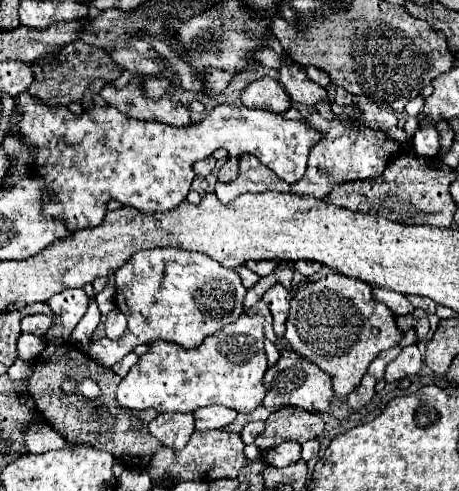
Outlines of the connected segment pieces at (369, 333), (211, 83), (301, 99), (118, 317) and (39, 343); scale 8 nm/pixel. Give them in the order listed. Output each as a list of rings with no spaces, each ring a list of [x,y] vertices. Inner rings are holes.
[[[332,272],[318,282],[300,286],[290,302],[290,316],[286,320],[286,340],[294,352],[320,366],[332,376],[334,394],[348,396],[366,374],[370,362],[388,348],[398,346],[402,332],[396,326],[392,310],[376,302],[372,286]]]
[[[208,70],[208,74],[204,78],[206,78],[204,84],[206,84],[206,94],[208,96],[220,94],[230,84],[230,80],[232,80],[232,76],[222,72],[222,70]]]
[[[282,64],[280,68],[280,82],[284,84],[290,98],[298,104],[314,108],[320,102],[330,102],[326,90],[314,82],[310,82],[304,74],[304,68],[298,64]]]
[[[112,310],[106,316],[106,336],[118,338],[126,330],[126,316],[120,310]]]
[[[20,334],[20,338],[18,338],[18,356],[24,360],[36,358],[44,348],[46,348],[44,338],[38,338],[32,334]]]

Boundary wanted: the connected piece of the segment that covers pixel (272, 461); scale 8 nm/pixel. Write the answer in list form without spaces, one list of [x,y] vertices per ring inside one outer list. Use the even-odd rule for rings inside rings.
[[[282,442],[280,446],[276,446],[272,450],[266,450],[260,456],[264,458],[266,464],[270,464],[274,468],[284,468],[284,466],[290,466],[290,464],[298,462],[300,452],[302,452],[302,448],[300,448],[298,442]]]

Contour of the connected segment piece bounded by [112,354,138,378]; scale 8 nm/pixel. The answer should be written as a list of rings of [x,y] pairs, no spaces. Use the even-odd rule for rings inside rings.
[[[128,354],[128,356],[124,356],[120,362],[116,362],[116,364],[112,366],[112,370],[114,370],[114,374],[118,374],[120,378],[124,378],[124,376],[128,374],[128,370],[130,370],[136,362],[138,362],[138,356],[136,356],[136,354]]]

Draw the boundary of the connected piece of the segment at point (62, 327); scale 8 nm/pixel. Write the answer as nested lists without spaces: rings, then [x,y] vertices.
[[[70,288],[62,294],[54,294],[50,302],[46,302],[52,310],[52,326],[46,332],[48,340],[70,340],[72,330],[82,320],[88,310],[88,296],[82,288]]]

